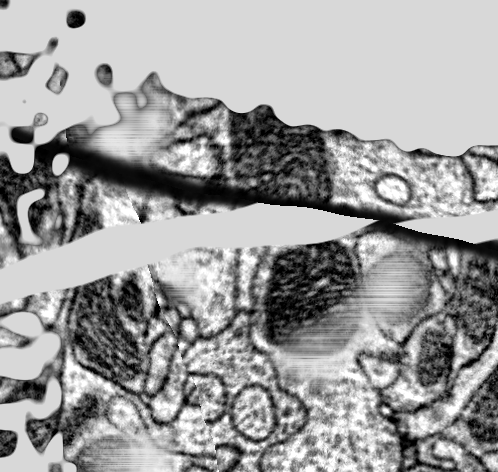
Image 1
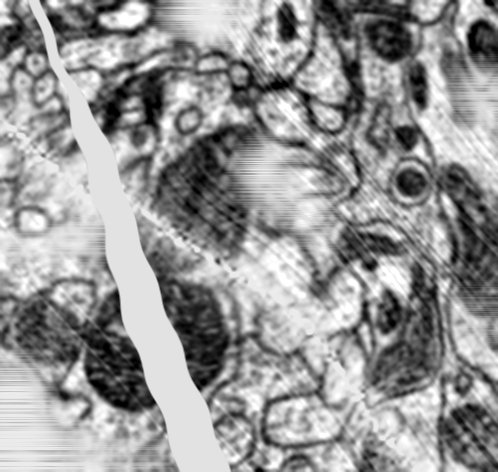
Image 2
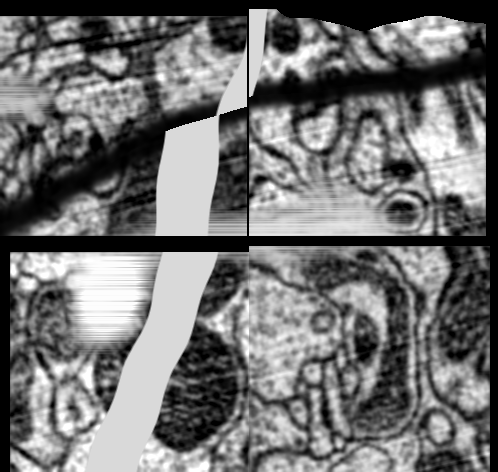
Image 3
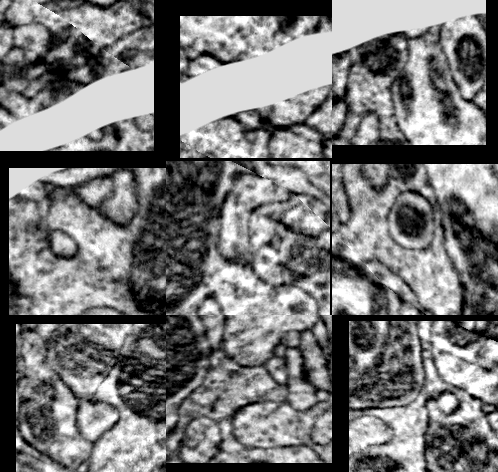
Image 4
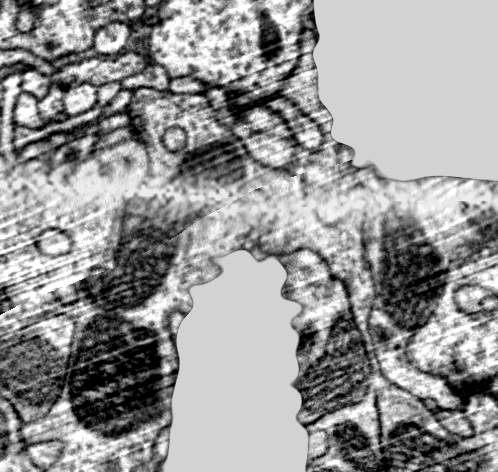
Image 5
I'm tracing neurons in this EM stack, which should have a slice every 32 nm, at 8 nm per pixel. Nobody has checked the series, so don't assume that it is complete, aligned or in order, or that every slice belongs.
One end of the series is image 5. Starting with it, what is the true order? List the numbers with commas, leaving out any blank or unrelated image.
5, 1, 2, 4, 3

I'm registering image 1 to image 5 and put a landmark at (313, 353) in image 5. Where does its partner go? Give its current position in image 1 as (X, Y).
(127, 316)

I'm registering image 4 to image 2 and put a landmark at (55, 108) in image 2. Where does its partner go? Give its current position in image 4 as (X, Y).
(18, 59)

